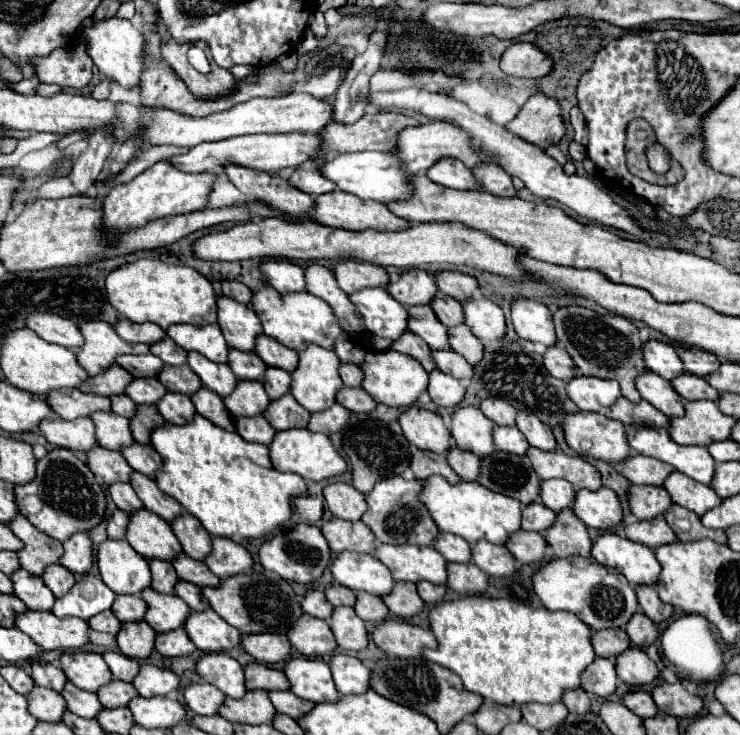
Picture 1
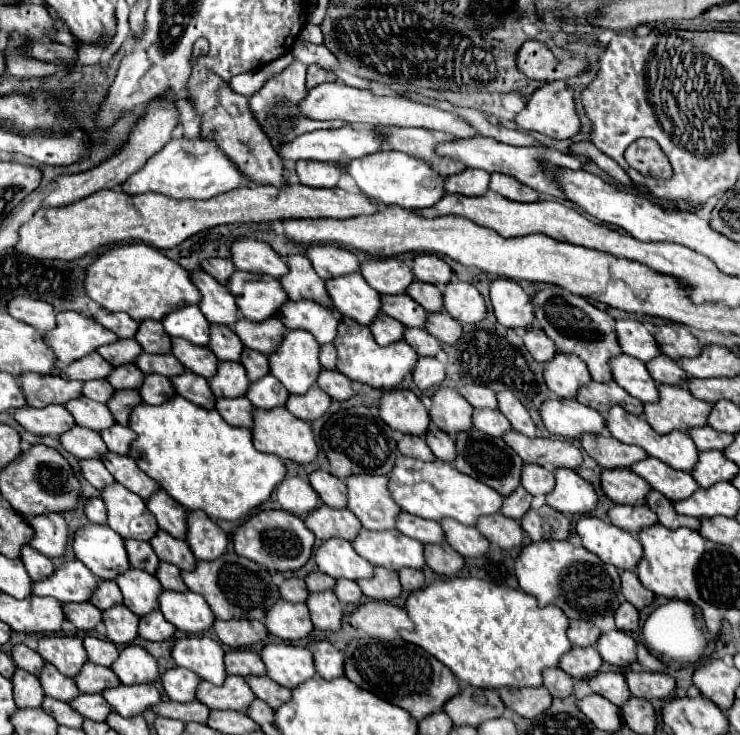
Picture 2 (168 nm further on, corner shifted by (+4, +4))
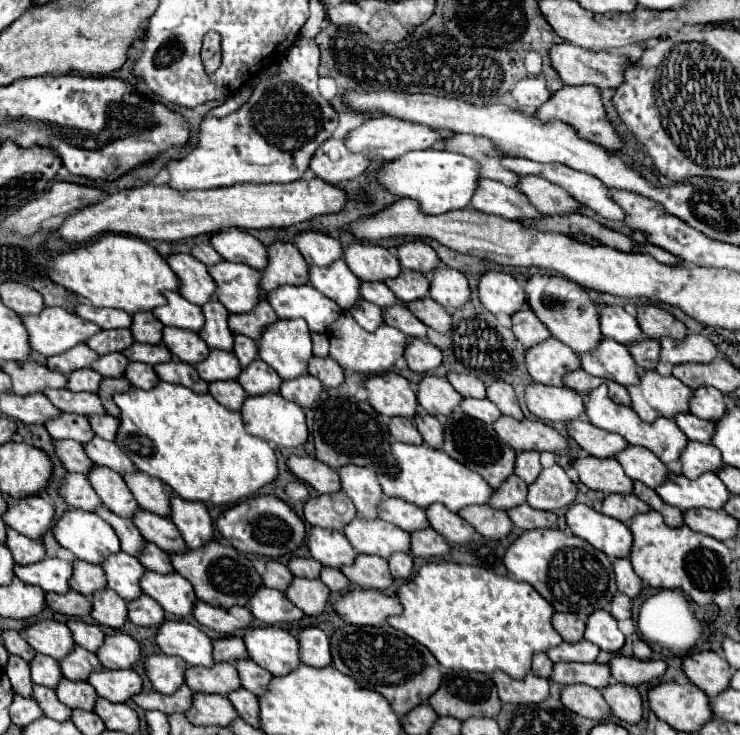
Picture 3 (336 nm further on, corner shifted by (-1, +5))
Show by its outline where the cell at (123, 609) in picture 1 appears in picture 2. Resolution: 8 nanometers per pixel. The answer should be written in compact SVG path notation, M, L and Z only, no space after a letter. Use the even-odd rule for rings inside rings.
M100 581L98 591L92 595L90 603L106 611L114 605L122 605L122 591L118 591L118 585L114 581Z

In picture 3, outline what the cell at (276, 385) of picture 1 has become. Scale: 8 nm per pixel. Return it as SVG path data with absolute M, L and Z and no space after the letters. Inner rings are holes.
M235 334L233 336L233 354L239 358L239 364L245 368L249 366L255 358L257 358L257 344L255 340L247 338L247 336L241 336L241 334Z

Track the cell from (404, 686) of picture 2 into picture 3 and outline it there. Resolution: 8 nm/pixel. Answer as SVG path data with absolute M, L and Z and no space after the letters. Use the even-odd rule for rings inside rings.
M389 624L335 628L331 636L331 658L339 672L355 678L359 686L385 696L399 718L427 702L441 684L439 662L435 656L407 634L393 630Z

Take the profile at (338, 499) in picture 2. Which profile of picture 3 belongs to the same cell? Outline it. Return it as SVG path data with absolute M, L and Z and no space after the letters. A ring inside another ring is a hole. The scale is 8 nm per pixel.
M289 456L287 458L287 468L291 474L295 474L295 478L307 486L311 486L313 490L317 490L317 494L333 494L339 492L339 474L319 462L317 458L311 456Z

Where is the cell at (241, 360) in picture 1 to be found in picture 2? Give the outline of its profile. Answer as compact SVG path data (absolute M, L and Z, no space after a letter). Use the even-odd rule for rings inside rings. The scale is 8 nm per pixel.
M212 325L210 327L210 349L218 357L218 361L234 361L238 363L244 351L242 341L234 331L226 325Z

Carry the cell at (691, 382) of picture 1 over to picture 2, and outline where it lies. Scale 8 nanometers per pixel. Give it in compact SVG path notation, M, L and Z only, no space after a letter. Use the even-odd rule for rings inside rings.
M658 355L656 359L652 359L650 363L646 363L646 369L650 371L652 379L656 377L658 383L666 383L666 385L686 385L688 383L688 375L678 367L676 361L672 361L666 355Z

